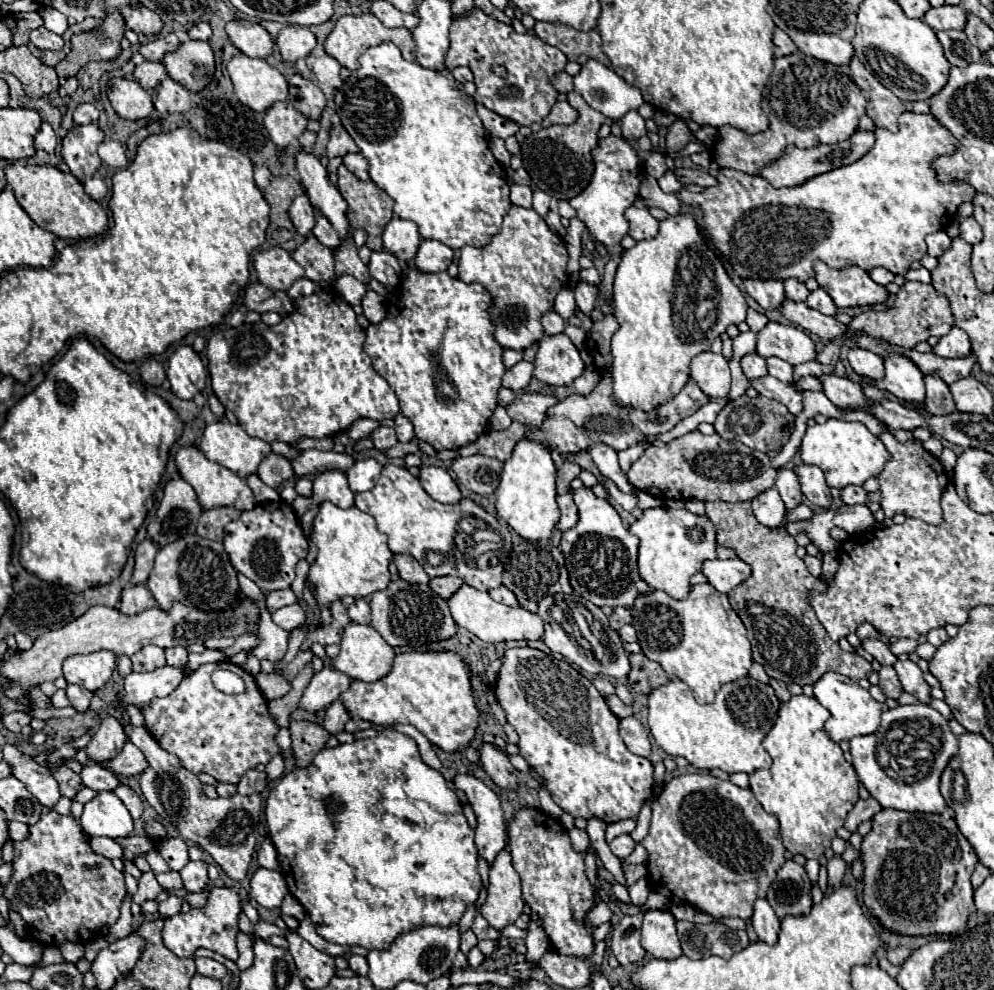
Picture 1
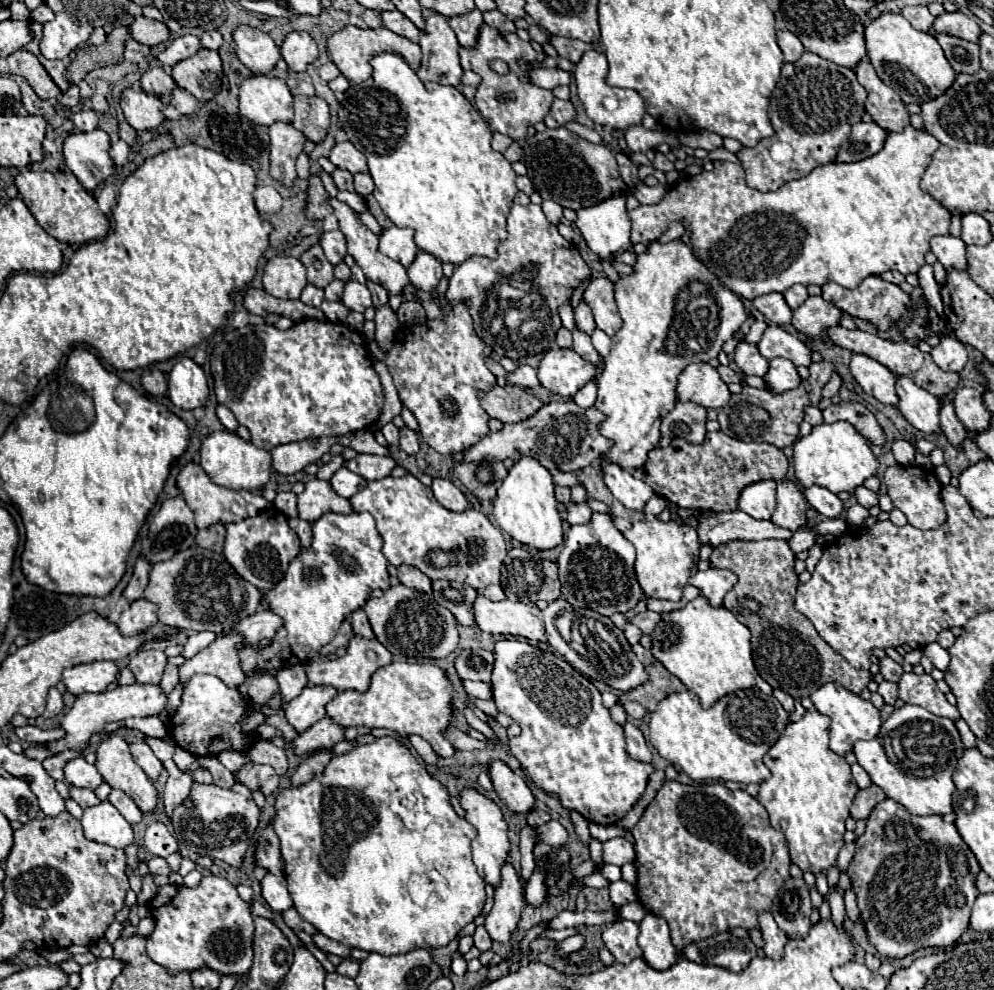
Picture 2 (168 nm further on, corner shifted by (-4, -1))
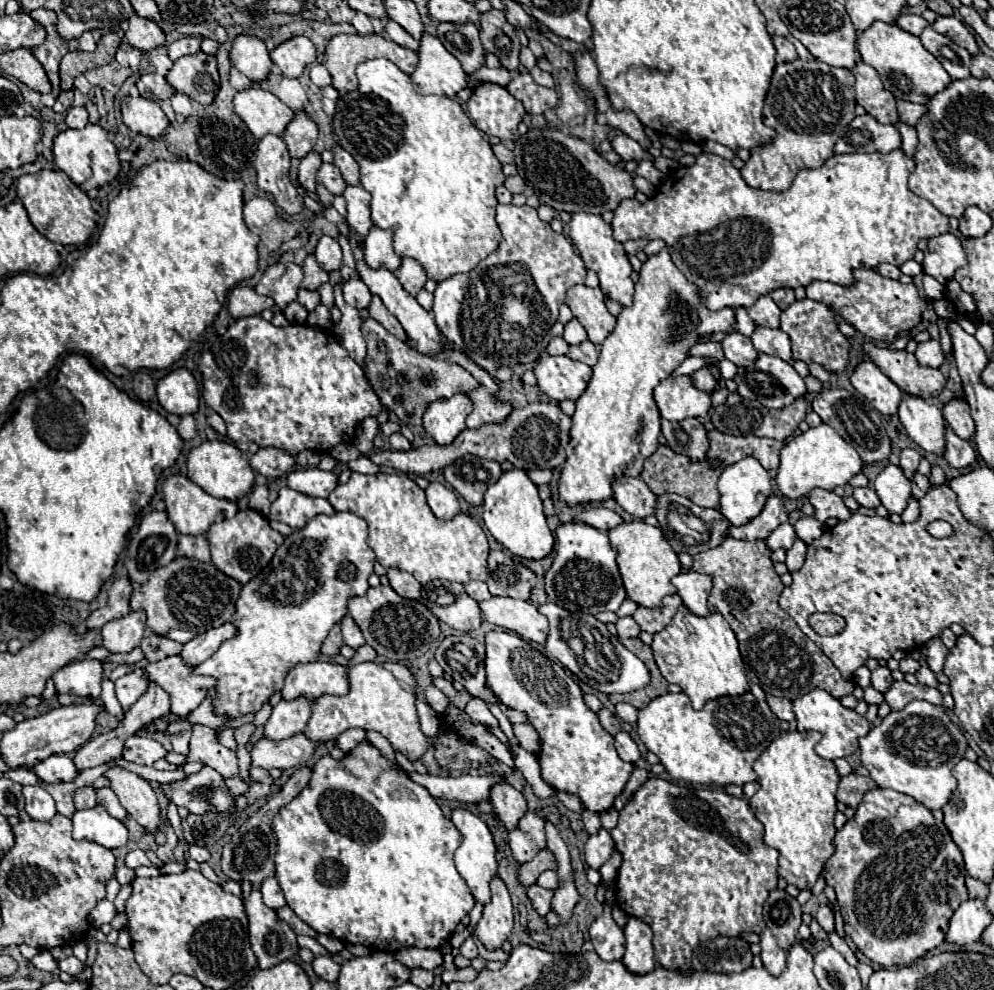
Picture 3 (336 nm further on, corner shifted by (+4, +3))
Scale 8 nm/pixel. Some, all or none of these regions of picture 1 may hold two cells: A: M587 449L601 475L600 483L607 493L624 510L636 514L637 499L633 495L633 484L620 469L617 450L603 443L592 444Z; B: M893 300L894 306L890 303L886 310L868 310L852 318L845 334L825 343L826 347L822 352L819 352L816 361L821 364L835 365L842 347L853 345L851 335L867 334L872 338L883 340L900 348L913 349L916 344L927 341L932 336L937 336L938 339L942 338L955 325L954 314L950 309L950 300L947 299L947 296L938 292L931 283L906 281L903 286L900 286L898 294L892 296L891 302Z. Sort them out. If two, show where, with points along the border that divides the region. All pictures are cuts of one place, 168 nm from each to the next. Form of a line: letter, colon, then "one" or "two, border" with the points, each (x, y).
A: two, border (601, 476), (603, 475), (610, 479), (623, 492), (632, 493)
B: one

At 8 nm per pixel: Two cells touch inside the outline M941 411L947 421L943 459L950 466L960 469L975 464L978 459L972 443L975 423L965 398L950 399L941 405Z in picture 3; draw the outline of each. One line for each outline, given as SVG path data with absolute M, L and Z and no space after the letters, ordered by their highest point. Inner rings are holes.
M965 398L950 399L944 405L941 405L944 420L947 426L953 429L954 433L962 439L973 440L975 435L975 423L971 416L971 409Z
M950 426L946 427L944 438L945 449L943 459L947 464L963 469L976 463L978 456L972 441L958 437Z

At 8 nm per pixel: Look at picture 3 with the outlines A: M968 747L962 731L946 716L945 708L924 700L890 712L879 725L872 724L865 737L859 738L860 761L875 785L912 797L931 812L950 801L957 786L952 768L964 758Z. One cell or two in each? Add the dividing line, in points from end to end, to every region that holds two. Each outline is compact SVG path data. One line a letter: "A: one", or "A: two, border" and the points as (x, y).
A: one

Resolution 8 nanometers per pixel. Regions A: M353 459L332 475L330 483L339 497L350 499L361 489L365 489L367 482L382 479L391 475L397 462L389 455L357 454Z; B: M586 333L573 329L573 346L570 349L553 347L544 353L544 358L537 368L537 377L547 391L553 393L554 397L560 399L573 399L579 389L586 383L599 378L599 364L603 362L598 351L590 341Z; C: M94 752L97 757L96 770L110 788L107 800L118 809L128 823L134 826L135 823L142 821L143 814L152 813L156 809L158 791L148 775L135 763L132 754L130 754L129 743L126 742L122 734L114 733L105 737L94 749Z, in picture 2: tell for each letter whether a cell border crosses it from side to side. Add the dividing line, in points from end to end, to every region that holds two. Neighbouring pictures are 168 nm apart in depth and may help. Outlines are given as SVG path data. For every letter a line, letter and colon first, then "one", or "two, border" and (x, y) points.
A: two, border (343, 466), (355, 472), (367, 481)
B: two, border (571, 348), (584, 358), (597, 367)
C: two, border (110, 789), (119, 788), (142, 814)

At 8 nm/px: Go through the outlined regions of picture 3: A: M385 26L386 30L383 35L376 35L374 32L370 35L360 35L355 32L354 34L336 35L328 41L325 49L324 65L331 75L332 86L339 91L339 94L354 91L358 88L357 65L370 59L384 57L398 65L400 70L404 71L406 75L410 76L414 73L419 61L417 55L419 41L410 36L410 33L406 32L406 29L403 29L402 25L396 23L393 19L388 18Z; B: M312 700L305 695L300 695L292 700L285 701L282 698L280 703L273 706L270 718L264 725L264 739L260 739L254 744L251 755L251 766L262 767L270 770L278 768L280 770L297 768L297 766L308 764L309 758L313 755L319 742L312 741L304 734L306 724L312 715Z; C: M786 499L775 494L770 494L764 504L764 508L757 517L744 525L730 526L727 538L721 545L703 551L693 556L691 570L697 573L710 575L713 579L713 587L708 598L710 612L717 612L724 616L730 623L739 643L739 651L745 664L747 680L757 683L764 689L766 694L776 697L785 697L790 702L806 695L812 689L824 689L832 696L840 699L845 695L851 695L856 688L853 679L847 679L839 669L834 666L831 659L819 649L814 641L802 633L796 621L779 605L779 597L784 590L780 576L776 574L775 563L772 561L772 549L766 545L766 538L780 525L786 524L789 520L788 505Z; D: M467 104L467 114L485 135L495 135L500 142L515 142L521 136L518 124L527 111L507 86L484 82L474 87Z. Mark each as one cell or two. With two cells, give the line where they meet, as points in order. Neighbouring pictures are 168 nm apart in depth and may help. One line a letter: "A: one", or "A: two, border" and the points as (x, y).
A: two, border (384, 35), (400, 44), (416, 52)
B: two, border (303, 732), (296, 732), (291, 736), (278, 740), (265, 738)
C: two, border (728, 537), (743, 540), (755, 540), (757, 538), (764, 540)
D: one

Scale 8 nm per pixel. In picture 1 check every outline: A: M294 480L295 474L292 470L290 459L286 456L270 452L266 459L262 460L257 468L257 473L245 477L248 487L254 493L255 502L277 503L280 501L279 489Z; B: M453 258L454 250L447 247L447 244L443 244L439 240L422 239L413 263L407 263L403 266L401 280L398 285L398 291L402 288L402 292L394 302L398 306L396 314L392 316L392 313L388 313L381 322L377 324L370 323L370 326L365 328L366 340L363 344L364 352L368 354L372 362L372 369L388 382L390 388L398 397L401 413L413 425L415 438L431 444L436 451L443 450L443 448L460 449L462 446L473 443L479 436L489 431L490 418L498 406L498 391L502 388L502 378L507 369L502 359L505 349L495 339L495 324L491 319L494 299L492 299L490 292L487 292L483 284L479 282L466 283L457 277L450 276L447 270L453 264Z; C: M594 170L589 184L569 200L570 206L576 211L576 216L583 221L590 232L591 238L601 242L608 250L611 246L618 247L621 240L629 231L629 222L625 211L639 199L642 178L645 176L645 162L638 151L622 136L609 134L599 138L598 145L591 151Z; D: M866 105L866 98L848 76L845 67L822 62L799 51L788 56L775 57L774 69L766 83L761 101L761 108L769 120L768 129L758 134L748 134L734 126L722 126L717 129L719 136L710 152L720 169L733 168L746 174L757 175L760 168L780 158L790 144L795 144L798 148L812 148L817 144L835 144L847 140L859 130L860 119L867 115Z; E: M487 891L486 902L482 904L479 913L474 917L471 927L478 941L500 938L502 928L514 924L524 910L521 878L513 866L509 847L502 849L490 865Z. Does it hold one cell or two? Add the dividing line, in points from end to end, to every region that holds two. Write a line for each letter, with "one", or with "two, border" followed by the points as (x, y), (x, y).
A: two, border (257, 473), (256, 475), (263, 483), (278, 490)
B: two, border (413, 262), (422, 271), (446, 271)
C: one
D: one
E: two, border (479, 912), (488, 923), (499, 931)

